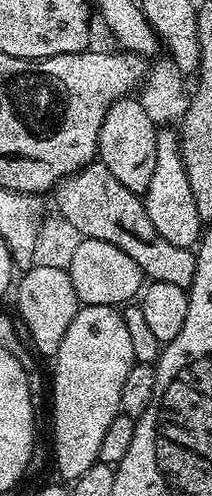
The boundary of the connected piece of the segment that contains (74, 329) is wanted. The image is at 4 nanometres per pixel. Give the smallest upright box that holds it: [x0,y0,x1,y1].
[52,306,136,480]

